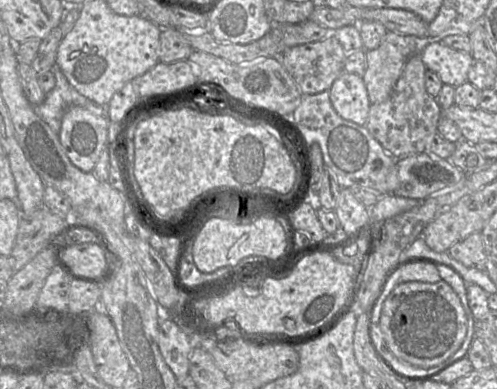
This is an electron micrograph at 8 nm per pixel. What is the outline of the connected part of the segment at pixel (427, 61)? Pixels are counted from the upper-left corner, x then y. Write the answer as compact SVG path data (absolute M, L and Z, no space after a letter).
M438 41L423 45L420 56L428 70L453 87L468 81L469 68L475 61L471 53L454 50Z

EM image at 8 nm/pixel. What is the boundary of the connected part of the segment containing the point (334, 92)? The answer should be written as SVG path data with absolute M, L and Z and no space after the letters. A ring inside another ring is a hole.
M343 72L328 92L339 116L360 126L366 125L371 102L362 76Z

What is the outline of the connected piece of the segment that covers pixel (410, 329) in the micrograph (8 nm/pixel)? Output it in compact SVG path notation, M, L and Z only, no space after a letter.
M440 280L436 283L421 282L421 281L410 281L404 282L396 286L392 292L385 299L382 311L380 315L380 328L384 334L385 340L391 349L391 351L400 359L404 360L405 365L415 366L420 369L428 369L435 367L448 360L463 344L465 337L468 333L469 320L465 312L465 309L461 303L461 300L454 289L444 280Z

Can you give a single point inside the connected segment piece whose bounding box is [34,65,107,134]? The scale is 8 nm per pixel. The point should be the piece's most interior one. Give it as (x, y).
(51, 110)

